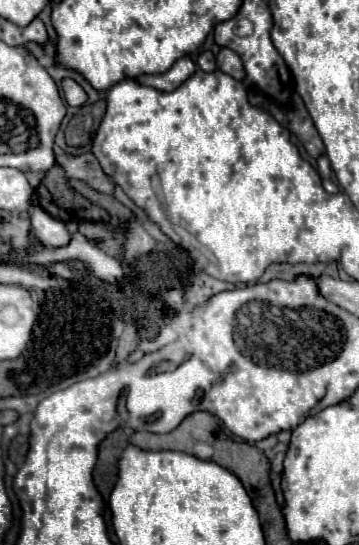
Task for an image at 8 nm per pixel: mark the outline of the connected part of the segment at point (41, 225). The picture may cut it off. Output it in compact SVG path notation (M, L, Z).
M38 205L34 207L34 213L32 213L30 235L42 247L54 247L54 249L58 249L58 247L66 247L70 243L70 233L68 233L66 225L62 221L54 219L52 215L48 215Z

